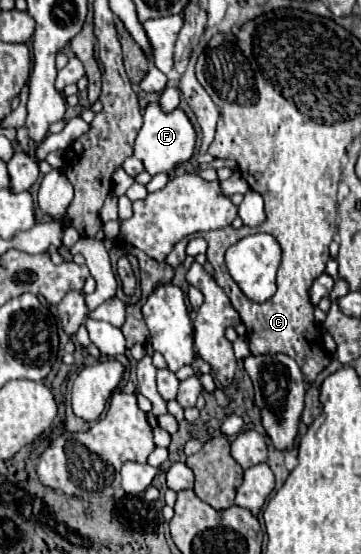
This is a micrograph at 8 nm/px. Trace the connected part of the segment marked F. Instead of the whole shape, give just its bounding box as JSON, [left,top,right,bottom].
[134,101,196,175]

